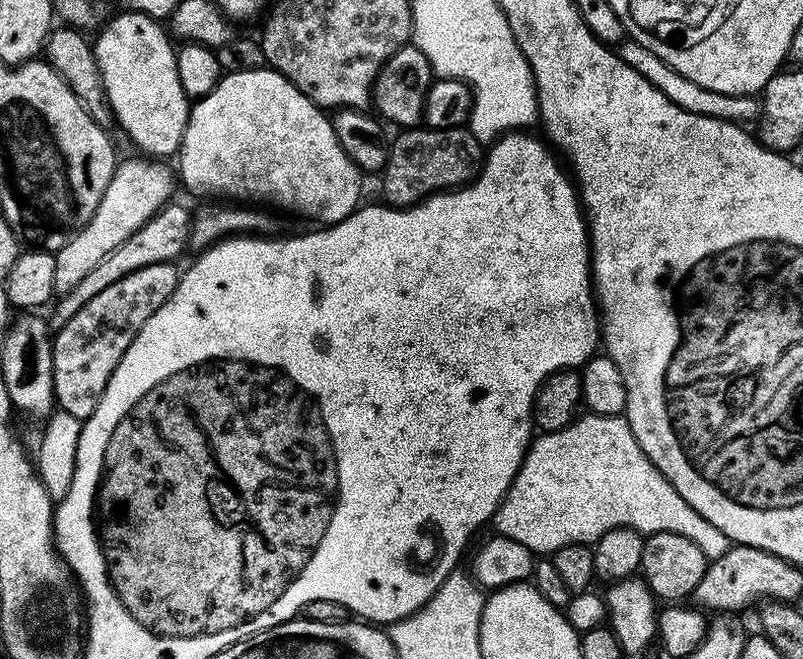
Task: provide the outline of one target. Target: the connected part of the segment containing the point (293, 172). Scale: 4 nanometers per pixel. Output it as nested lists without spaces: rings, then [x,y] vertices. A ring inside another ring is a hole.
[[[240,70],[232,76],[228,81],[225,79],[201,103],[201,108],[196,108],[187,113],[184,118],[184,124],[180,127],[178,137],[178,145],[180,144],[180,152],[178,151],[178,159],[180,161],[181,173],[189,185],[197,184],[197,189],[212,190],[208,188],[225,188],[228,194],[243,194],[248,198],[264,198],[260,196],[273,196],[276,200],[285,200],[288,204],[293,204],[296,208],[301,208],[304,212],[309,212],[312,216],[317,216],[320,220],[332,220],[331,222],[343,222],[353,215],[352,207],[356,204],[356,199],[360,196],[360,180],[357,169],[352,161],[348,158],[346,150],[343,149],[342,142],[339,141],[338,134],[335,133],[331,119],[319,112],[312,105],[310,98],[303,92],[301,88],[295,84],[288,76],[283,76],[281,72],[271,70]]]

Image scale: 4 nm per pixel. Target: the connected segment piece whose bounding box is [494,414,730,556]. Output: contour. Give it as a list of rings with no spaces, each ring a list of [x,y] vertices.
[[[585,414],[579,420],[574,421],[573,424],[567,424],[558,430],[550,430],[549,432],[537,431],[529,439],[524,456],[520,460],[520,465],[516,468],[515,475],[512,476],[506,490],[502,494],[502,498],[498,502],[494,513],[495,520],[497,526],[500,527],[501,534],[504,535],[503,539],[505,541],[521,544],[522,546],[530,546],[541,554],[555,553],[557,550],[566,547],[567,544],[583,544],[595,541],[609,526],[623,520],[635,521],[636,524],[645,530],[653,528],[681,528],[700,540],[702,546],[712,556],[718,556],[730,547],[728,535],[722,530],[718,530],[718,526],[714,526],[714,522],[710,522],[705,516],[698,514],[698,510],[694,510],[694,506],[690,506],[690,502],[686,502],[686,498],[682,498],[678,486],[674,486],[674,482],[666,474],[666,470],[662,470],[662,466],[658,466],[658,462],[648,453],[646,446],[642,446],[642,442],[638,438],[634,426],[629,422],[627,415],[597,416],[595,414]]]

